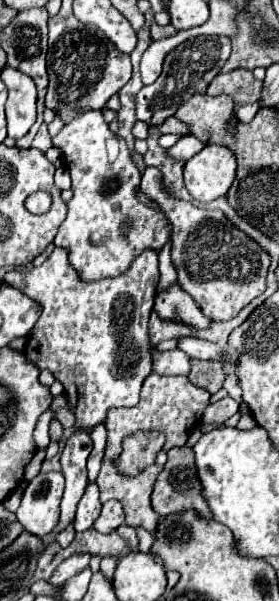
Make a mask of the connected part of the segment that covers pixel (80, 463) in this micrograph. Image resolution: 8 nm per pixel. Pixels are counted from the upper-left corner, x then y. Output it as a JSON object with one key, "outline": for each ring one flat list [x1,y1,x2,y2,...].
{"outline":[[74,428,74,432,68,436,64,442,64,450,60,454,60,464,62,464,62,474,66,478,66,488,64,488,64,498,62,498,62,516,58,526,54,528,52,534,44,538,44,544,48,546,54,542,56,532,66,528,76,514,76,504,82,498,86,486,88,486,88,476,86,476,86,458,92,450,92,440,86,428]]}

